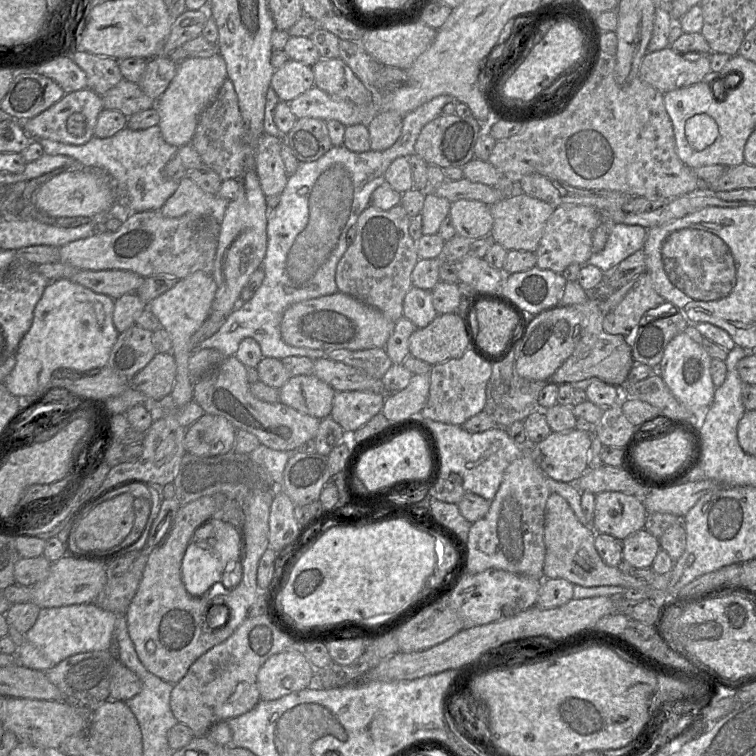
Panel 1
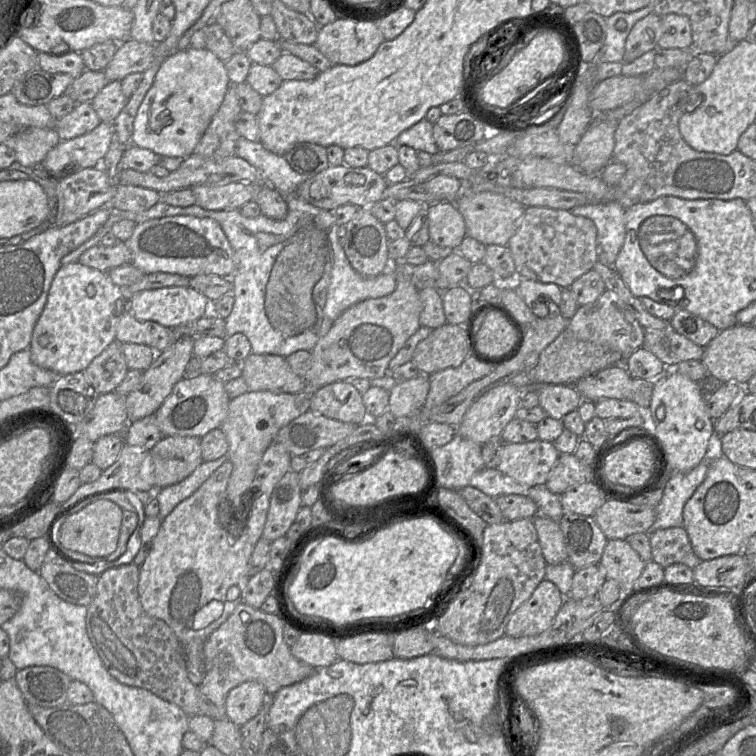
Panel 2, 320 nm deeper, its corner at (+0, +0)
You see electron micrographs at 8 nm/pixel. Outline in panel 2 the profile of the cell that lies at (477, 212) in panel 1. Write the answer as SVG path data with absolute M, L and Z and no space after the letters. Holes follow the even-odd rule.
M440 201L426 205L430 241L457 251L467 236L465 221L452 201Z

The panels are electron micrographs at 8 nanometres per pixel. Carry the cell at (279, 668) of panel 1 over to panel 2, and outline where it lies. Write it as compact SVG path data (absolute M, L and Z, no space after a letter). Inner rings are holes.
M244 682L233 688L226 699L226 718L241 727L253 719L267 702L268 695L262 684Z

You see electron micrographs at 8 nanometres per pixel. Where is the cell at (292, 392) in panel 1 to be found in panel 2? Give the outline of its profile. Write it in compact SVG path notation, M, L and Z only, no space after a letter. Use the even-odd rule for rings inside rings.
M270 391L246 392L238 397L230 399L228 414L219 427L225 434L228 442L228 460L233 465L232 473L228 480L226 495L234 502L235 507L240 507L243 493L248 489L255 490L255 476L263 454L274 441L279 430L292 420L310 410L310 391L299 393L273 393Z

